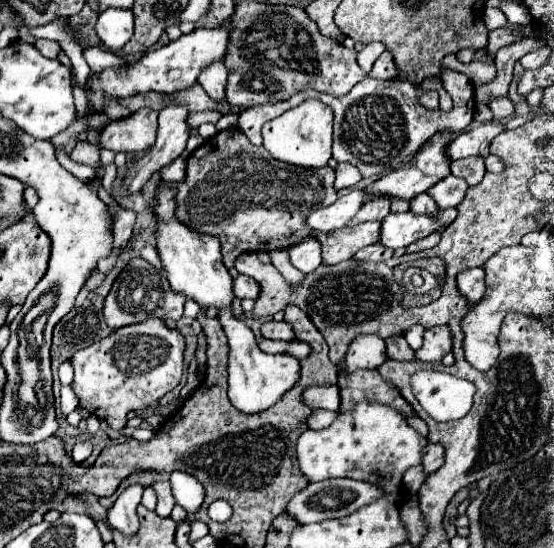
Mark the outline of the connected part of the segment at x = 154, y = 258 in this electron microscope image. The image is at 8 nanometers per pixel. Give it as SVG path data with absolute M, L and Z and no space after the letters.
M144 246L144 248L140 250L140 256L142 256L144 260L148 260L152 266L156 266L158 270L162 270L162 260L160 260L160 254L158 254L158 250L156 250L154 246Z

